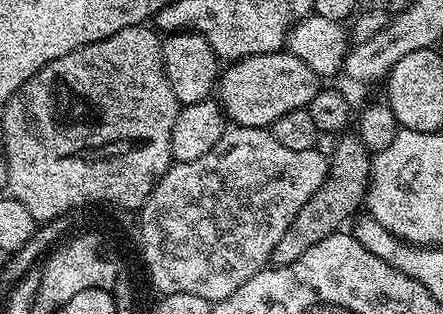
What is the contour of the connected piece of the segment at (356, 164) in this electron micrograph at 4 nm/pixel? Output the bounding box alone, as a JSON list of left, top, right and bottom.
[272,133,371,267]

